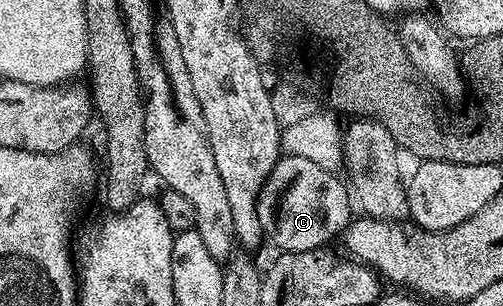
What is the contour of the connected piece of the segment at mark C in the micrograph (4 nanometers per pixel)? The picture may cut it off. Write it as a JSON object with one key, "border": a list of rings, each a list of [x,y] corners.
{"border":[[[281,154],[277,159],[272,172],[266,177],[264,186],[260,189],[260,196],[256,198],[256,208],[260,224],[264,230],[264,239],[272,242],[277,252],[285,251],[315,251],[323,248],[324,243],[331,235],[336,236],[343,232],[350,222],[348,215],[348,199],[350,203],[350,191],[339,179],[339,174],[322,169],[322,165],[314,165],[307,157]]]}

